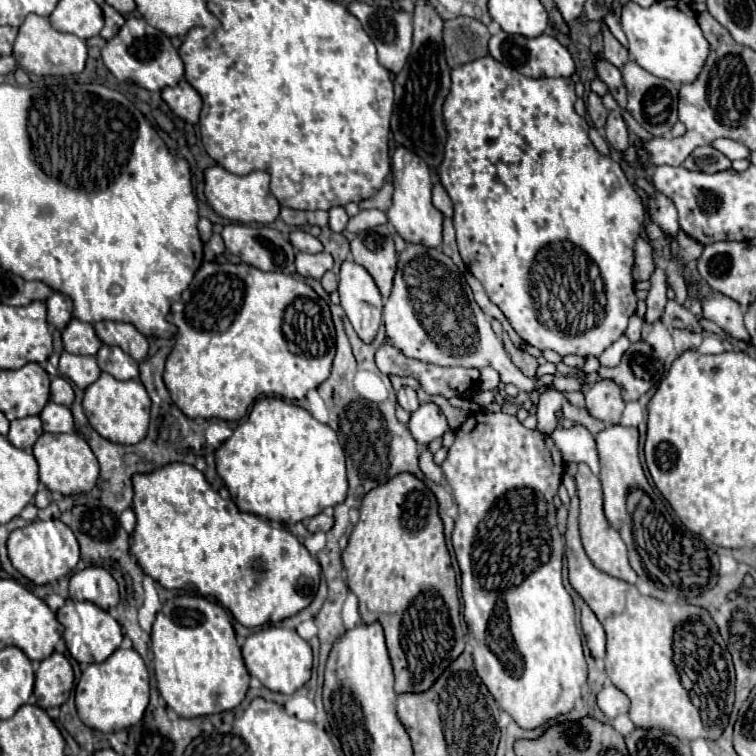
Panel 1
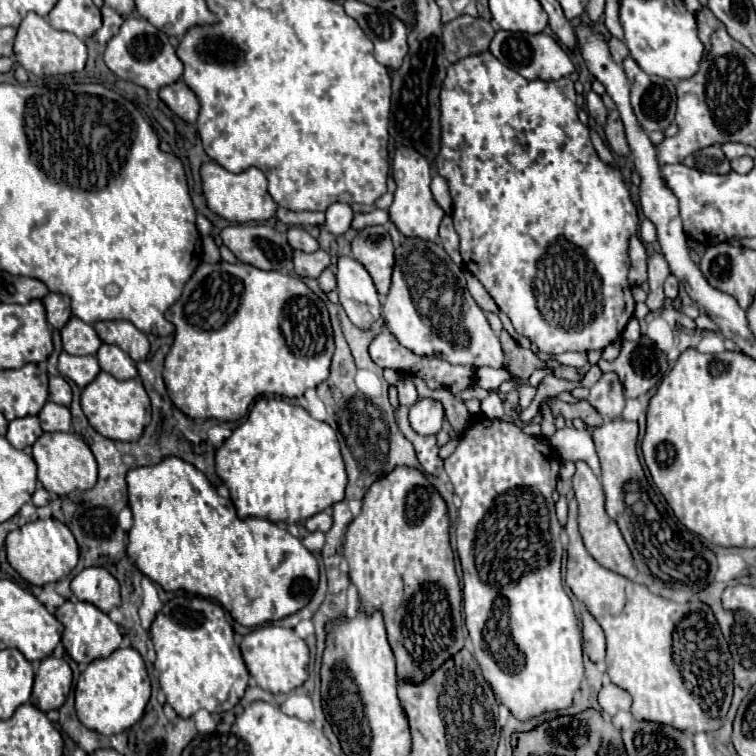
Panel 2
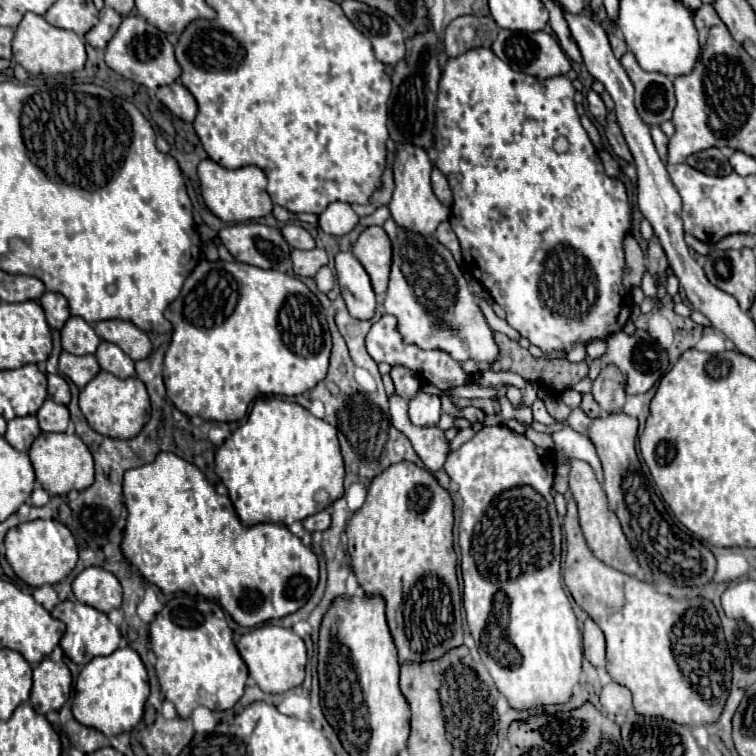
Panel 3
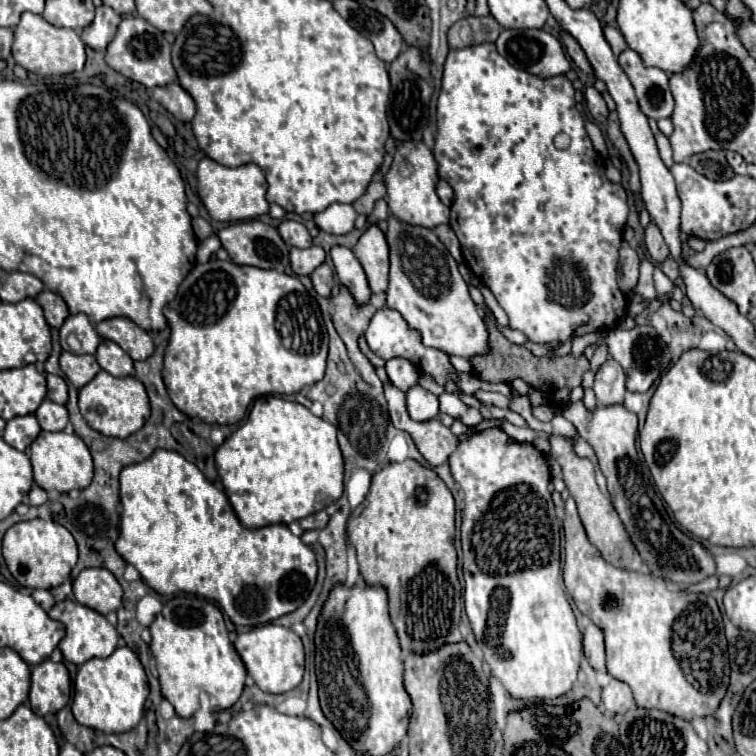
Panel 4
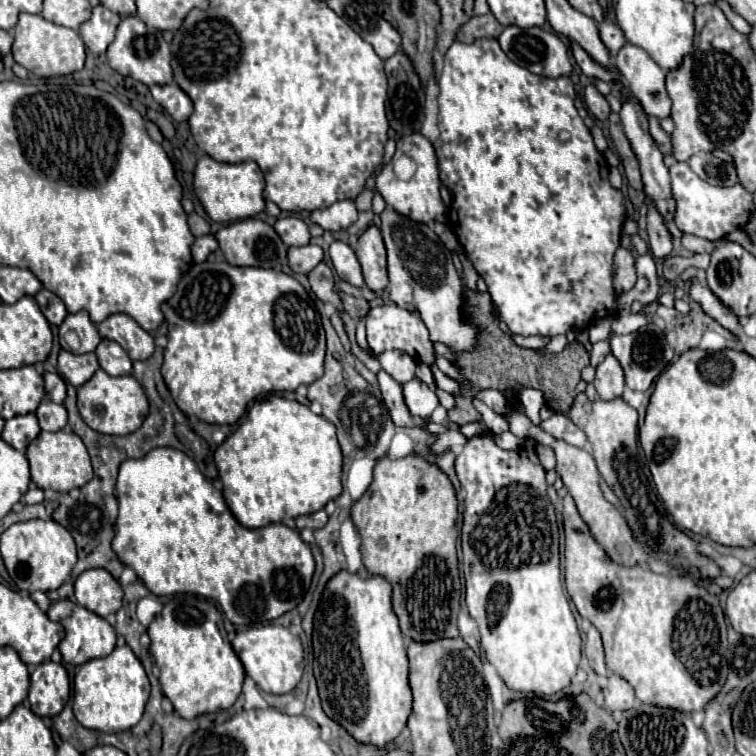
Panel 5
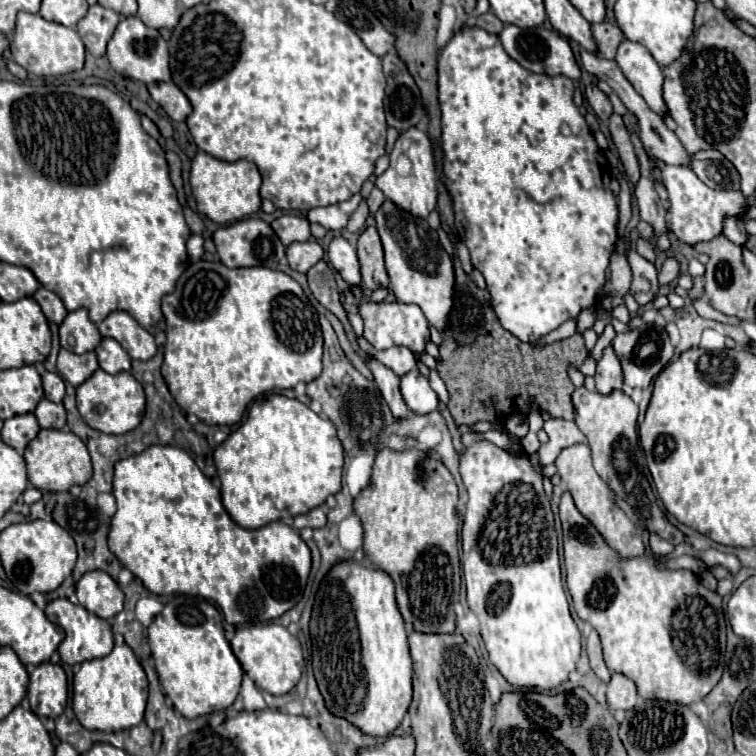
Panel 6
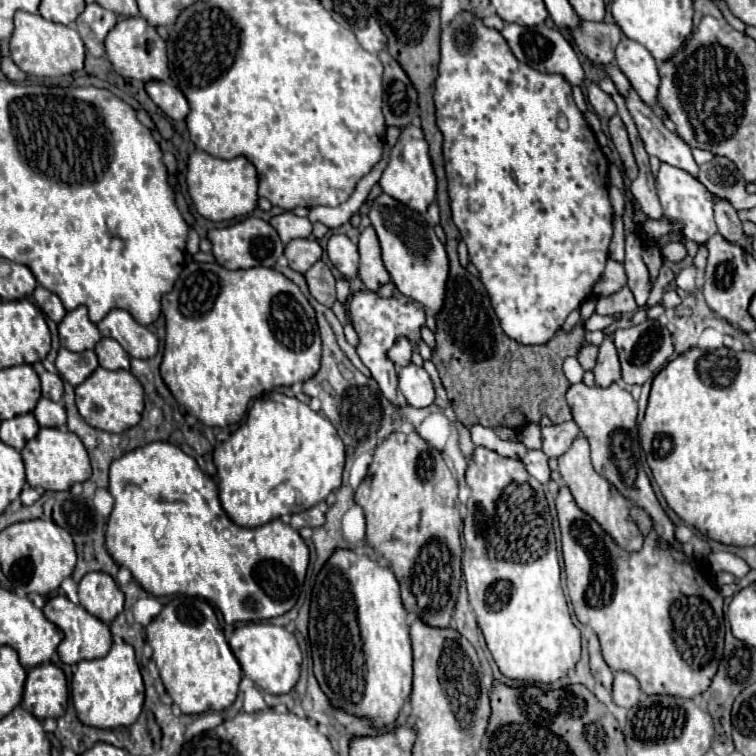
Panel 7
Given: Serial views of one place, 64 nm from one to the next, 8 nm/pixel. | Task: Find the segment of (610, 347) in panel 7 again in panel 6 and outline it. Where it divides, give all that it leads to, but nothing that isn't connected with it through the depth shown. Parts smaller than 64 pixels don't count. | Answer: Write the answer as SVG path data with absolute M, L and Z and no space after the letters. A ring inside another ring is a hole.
M608 346L604 350L602 360L596 366L596 390L600 394L608 394L614 390L622 388L622 368L620 368L620 360L616 358L614 350Z

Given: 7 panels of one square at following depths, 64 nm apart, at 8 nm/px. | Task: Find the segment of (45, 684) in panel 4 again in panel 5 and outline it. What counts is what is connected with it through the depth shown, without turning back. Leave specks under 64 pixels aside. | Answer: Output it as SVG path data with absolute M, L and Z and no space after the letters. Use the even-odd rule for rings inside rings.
M46 660L32 672L28 702L38 716L56 716L70 698L70 680L62 664Z

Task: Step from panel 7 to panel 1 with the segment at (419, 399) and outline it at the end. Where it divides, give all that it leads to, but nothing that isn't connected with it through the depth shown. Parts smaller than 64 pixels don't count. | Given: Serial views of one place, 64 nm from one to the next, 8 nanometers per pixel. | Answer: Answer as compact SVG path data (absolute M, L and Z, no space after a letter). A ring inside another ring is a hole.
M430 402L430 404L420 404L420 408L412 412L408 430L420 446L428 446L432 440L442 438L450 430L450 426L440 408L434 402Z

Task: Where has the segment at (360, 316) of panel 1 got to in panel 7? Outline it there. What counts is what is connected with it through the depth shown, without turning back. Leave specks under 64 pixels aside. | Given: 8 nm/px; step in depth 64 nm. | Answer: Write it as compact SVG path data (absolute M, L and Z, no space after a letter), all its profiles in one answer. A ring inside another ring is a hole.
M334 234L328 240L328 258L346 280L358 278L358 248L344 234Z

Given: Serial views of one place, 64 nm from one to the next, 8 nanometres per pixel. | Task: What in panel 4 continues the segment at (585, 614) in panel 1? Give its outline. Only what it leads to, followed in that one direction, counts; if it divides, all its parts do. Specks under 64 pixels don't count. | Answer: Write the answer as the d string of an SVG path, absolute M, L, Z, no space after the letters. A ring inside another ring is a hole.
M590 624L584 630L584 656L588 658L590 666L594 670L604 672L606 670L606 658L604 658L604 634L598 626Z

